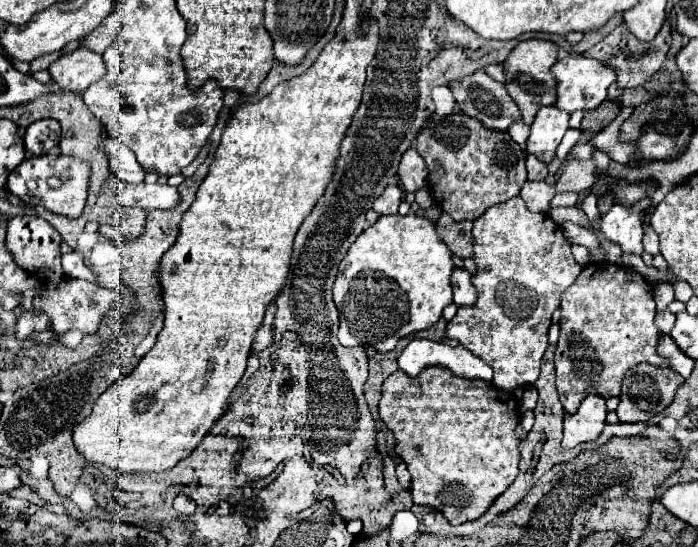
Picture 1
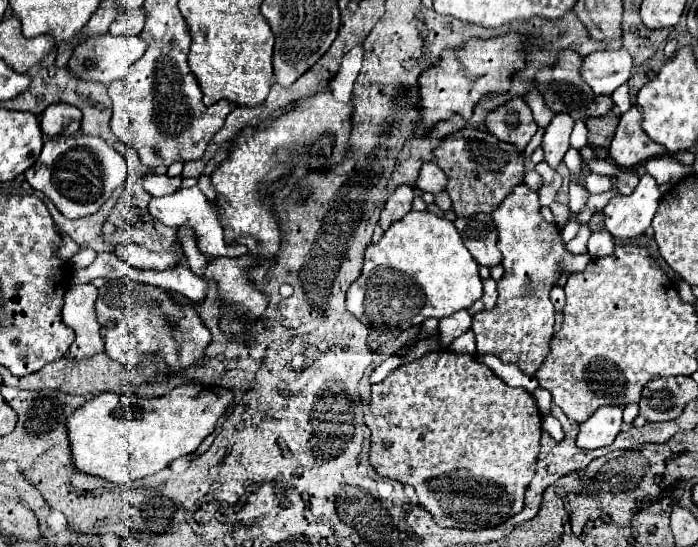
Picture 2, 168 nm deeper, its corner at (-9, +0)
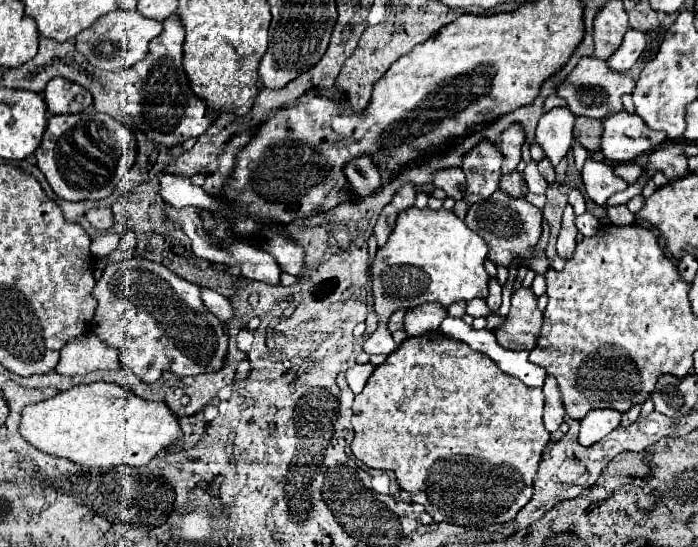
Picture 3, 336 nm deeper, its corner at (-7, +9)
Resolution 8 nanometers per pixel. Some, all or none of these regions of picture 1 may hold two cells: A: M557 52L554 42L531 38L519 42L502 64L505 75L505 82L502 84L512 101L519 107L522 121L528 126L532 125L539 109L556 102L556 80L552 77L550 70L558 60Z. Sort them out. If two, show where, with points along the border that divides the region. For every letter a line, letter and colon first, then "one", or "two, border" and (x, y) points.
A: one

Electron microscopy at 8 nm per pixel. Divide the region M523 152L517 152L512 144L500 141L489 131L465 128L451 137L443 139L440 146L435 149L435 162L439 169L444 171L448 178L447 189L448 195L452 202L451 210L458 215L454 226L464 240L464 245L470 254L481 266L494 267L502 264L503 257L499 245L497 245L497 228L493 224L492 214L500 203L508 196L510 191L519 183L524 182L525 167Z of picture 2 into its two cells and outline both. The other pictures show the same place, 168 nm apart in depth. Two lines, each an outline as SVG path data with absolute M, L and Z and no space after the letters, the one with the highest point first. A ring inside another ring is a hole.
M465 128L451 137L443 139L440 146L435 149L435 162L439 169L444 171L448 178L448 195L452 202L451 210L457 217L469 217L478 213L493 213L500 203L508 196L510 191L519 183L524 182L525 167L523 152L517 152L512 144L500 141L489 131Z
M491 213L457 217L454 226L479 265L490 268L502 264L503 257L497 245L497 228Z

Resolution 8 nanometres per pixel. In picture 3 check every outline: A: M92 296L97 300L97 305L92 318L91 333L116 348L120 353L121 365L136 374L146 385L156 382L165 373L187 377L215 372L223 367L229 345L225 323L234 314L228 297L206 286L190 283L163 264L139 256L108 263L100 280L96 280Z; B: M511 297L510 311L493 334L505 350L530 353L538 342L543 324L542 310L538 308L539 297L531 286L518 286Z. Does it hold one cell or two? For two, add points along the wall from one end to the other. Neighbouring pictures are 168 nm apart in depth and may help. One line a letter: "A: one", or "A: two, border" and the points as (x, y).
A: two, border (199, 286), (199, 298), (204, 307), (224, 323)
B: one

